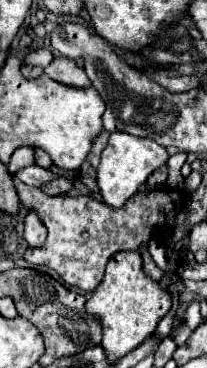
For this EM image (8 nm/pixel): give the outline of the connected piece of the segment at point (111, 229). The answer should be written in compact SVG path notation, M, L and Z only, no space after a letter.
M18 179L16 189L22 205L30 211L36 211L48 229L46 243L42 247L28 249L24 253L24 259L32 265L52 267L68 285L78 287L84 293L90 293L98 287L104 277L106 263L114 253L124 249L138 251L140 245L148 243L152 235L164 235L174 227L174 219L184 207L182 193L174 189L152 193L138 191L132 199L128 199L128 203L124 203L124 207L118 209L108 207L106 203L92 199L90 195L46 195L42 189L24 185Z

